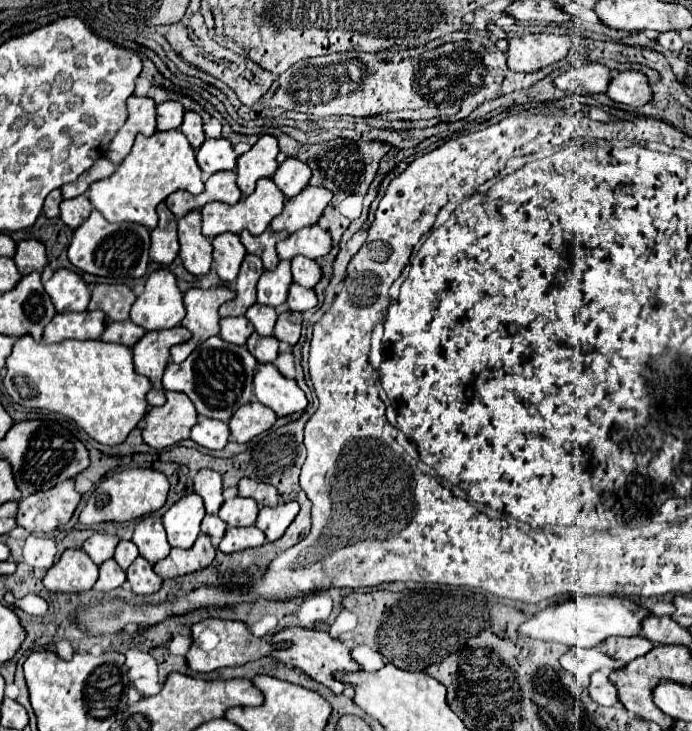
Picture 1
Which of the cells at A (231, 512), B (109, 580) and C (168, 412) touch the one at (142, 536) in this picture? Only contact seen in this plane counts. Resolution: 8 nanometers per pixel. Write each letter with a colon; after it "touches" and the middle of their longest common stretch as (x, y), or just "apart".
A: apart
B: apart
C: apart

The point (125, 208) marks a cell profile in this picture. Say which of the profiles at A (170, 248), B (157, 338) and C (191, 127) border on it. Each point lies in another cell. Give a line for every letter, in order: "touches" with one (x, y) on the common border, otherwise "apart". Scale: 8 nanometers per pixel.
A: touches (157, 214)
B: apart
C: touches (187, 139)

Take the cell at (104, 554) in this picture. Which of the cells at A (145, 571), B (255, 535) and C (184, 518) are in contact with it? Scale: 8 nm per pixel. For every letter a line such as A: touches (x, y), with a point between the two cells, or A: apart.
A: apart
B: apart
C: apart

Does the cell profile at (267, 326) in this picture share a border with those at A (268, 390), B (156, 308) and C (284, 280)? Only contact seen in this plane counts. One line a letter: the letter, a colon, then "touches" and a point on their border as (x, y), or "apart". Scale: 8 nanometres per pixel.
A: apart
B: apart
C: touches (265, 304)

